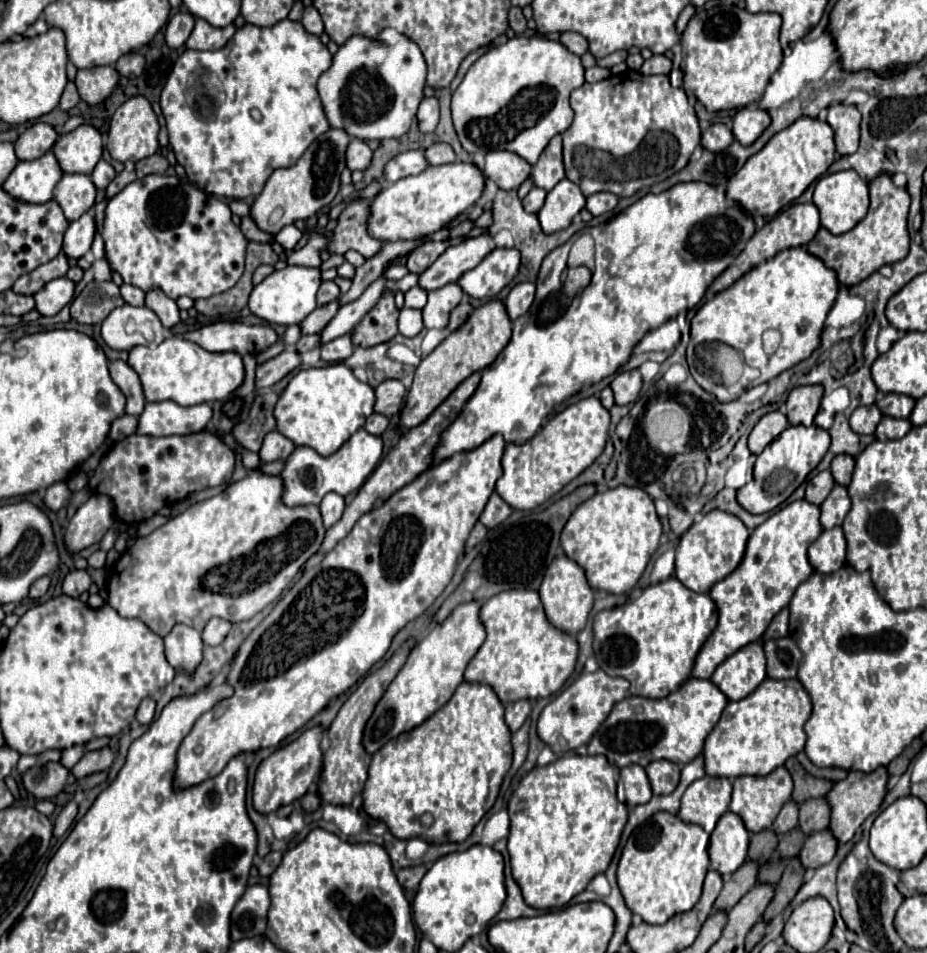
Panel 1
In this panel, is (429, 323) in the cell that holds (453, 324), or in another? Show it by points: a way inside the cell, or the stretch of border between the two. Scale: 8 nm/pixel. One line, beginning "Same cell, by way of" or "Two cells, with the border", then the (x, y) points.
Two cells, with the border (447, 327), (450, 311), (454, 309), (454, 307), (457, 307), (463, 301), (463, 298), (466, 297)

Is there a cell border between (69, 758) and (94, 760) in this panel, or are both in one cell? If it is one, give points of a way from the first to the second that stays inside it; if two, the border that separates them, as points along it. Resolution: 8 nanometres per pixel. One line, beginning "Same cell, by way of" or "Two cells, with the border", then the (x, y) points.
Two cells, with the border (70, 771), (72, 770), (72, 767), (74, 767), (74, 765), (76, 765), (76, 763), (80, 761), (85, 751)

